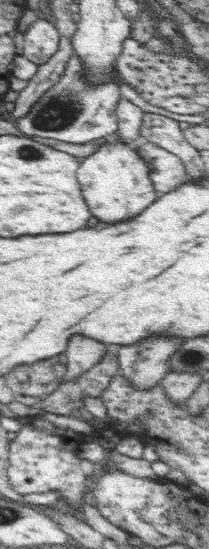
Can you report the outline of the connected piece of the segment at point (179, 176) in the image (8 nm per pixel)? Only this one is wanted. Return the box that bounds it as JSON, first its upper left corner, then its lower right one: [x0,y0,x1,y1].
[137,142,190,192]

